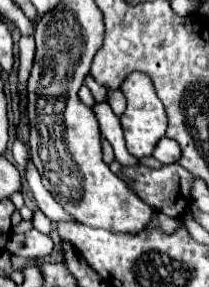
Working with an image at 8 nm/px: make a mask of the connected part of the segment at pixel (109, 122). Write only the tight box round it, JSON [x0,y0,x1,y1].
[93,101,135,165]

